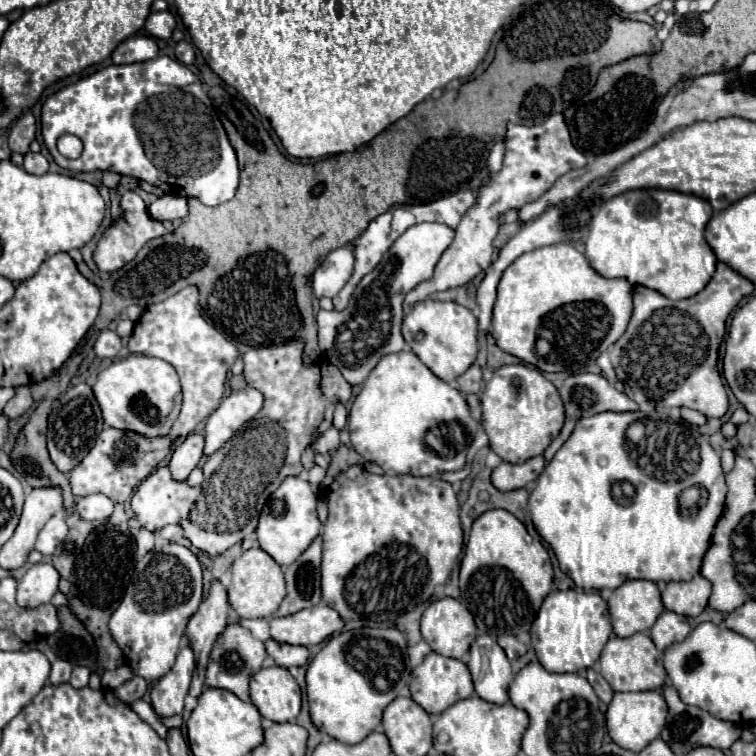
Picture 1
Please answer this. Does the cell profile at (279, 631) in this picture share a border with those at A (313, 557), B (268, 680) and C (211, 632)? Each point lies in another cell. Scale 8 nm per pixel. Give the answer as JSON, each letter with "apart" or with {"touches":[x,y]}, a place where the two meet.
{"A":{"touches":[299,611]},"B":"apart","C":"apart"}

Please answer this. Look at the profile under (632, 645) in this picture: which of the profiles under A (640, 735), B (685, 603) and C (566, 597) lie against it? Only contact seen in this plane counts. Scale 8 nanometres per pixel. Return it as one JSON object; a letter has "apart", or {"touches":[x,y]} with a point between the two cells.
{"A":{"touches":[638,691]},"B":"apart","C":{"touches":[601,650]}}

